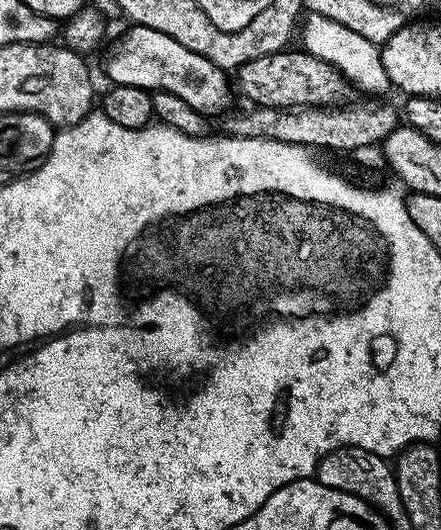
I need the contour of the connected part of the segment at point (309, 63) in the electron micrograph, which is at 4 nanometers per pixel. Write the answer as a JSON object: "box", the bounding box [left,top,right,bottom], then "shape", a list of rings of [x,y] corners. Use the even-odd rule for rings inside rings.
{"box":[236,47,351,109],"shape":[[[290,47],[281,53],[269,53],[239,65],[236,70],[236,89],[255,106],[263,105],[273,109],[303,109],[305,105],[333,107],[351,100],[351,82],[342,70],[316,59],[316,55],[298,47]]]}

